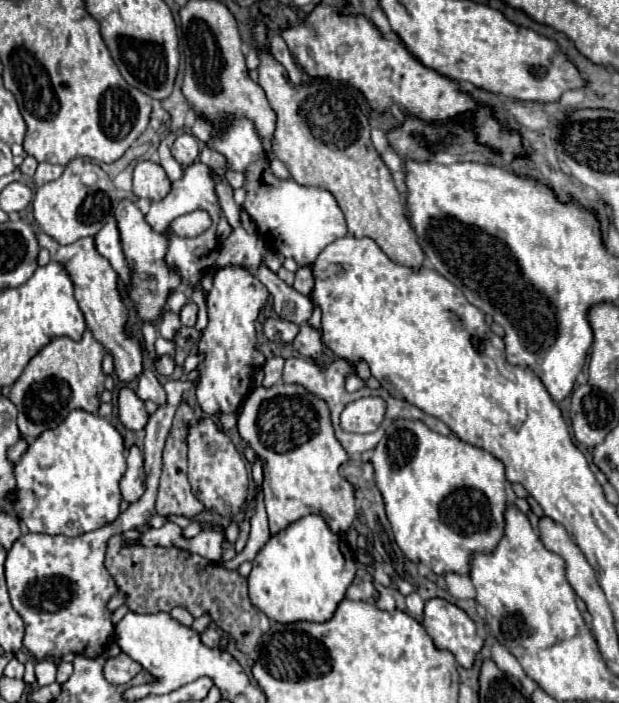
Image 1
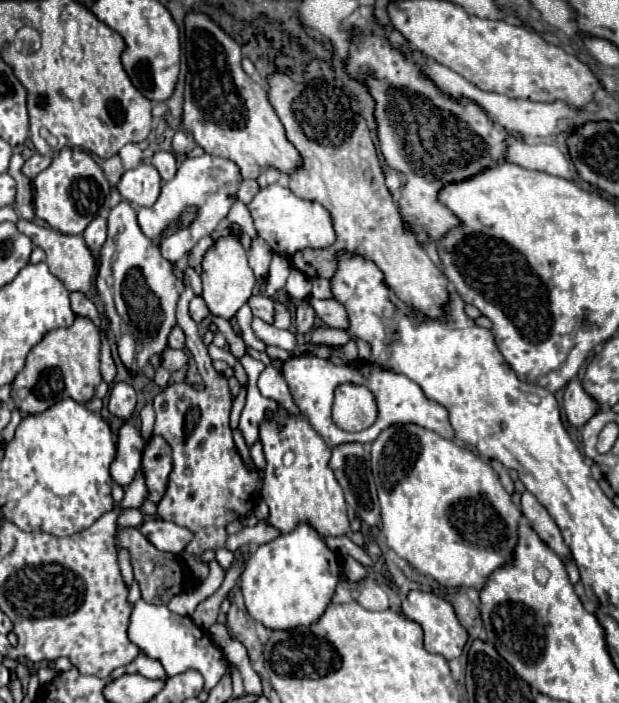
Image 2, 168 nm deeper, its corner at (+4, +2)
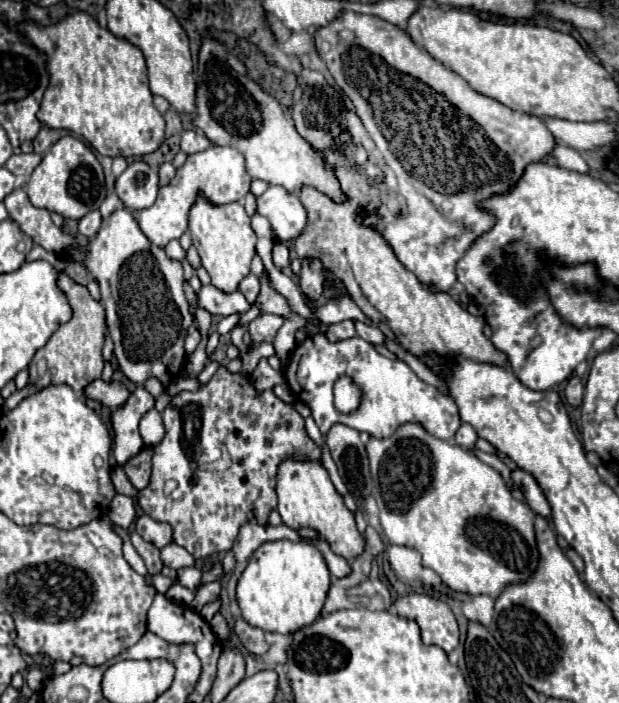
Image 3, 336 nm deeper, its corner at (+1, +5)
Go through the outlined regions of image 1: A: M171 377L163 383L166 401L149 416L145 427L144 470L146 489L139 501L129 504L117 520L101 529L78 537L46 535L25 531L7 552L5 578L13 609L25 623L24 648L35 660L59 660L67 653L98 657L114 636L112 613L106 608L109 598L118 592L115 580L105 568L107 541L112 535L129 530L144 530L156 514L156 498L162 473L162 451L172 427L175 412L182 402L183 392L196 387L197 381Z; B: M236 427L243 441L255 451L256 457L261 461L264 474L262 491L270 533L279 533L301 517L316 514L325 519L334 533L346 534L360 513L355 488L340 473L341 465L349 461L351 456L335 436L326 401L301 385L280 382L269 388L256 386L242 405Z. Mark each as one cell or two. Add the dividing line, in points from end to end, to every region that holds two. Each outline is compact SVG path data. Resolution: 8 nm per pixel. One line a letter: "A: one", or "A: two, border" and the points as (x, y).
A: one
B: one

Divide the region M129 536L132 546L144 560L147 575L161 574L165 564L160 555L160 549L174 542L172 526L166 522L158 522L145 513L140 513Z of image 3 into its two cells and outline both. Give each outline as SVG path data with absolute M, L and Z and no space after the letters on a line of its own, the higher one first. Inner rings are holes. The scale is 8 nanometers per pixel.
M145 513L138 514L133 530L159 549L174 542L172 526L166 522L158 522Z
M133 529L129 532L130 540L138 555L144 560L144 565L147 568L147 575L161 574L165 564L163 557L160 555L160 549L151 542L142 539Z

